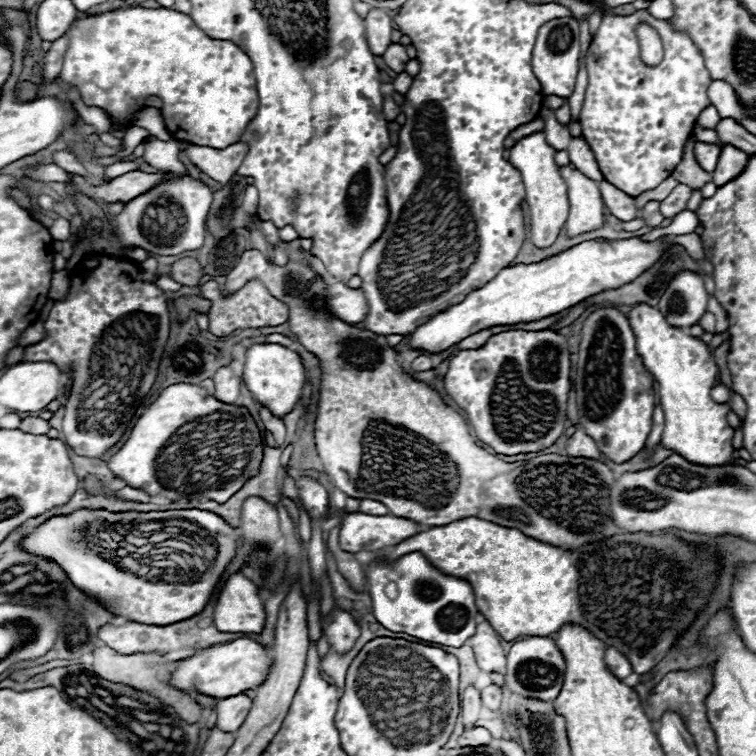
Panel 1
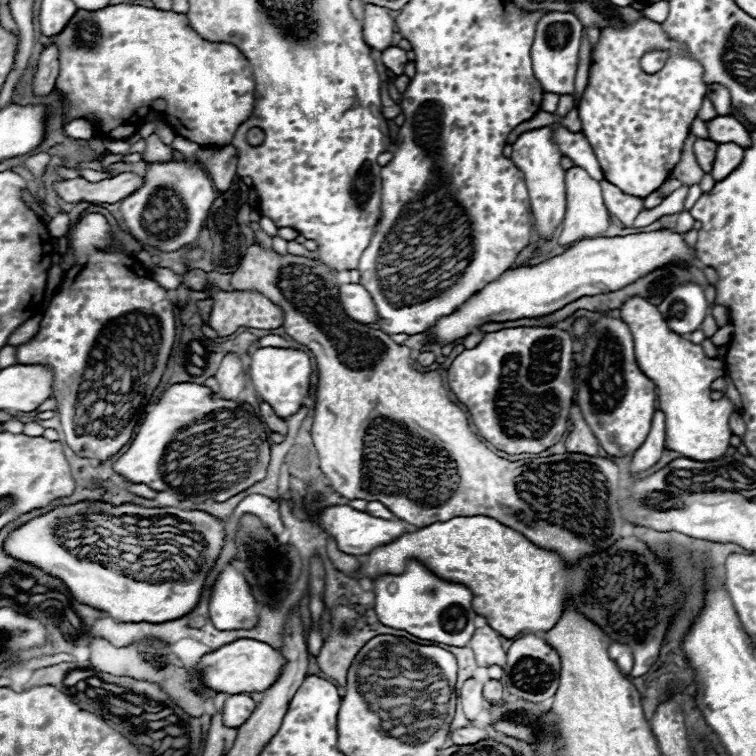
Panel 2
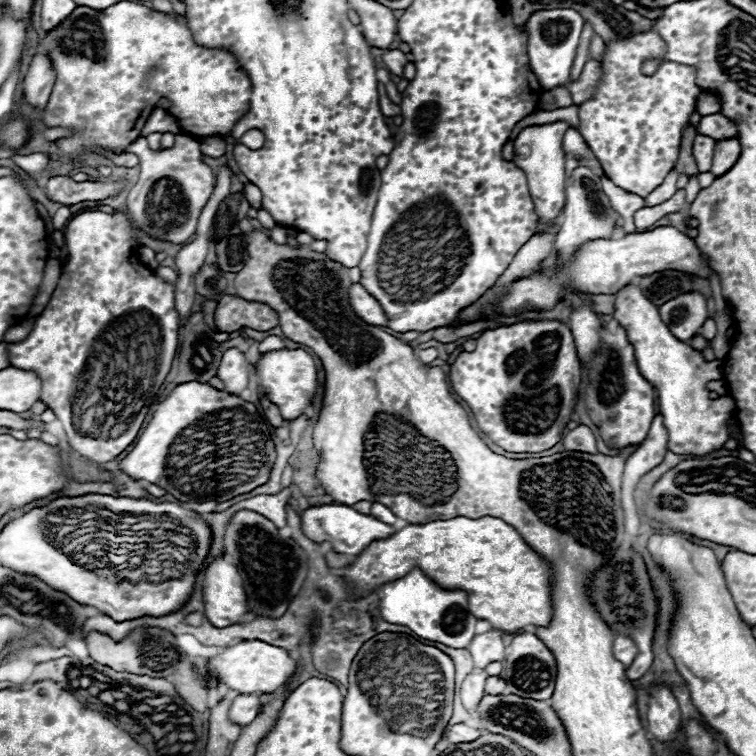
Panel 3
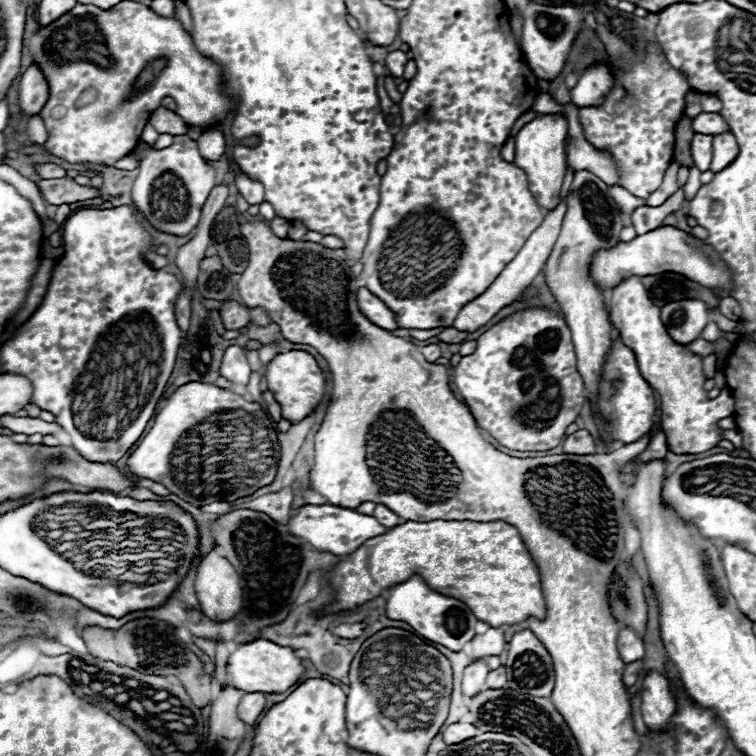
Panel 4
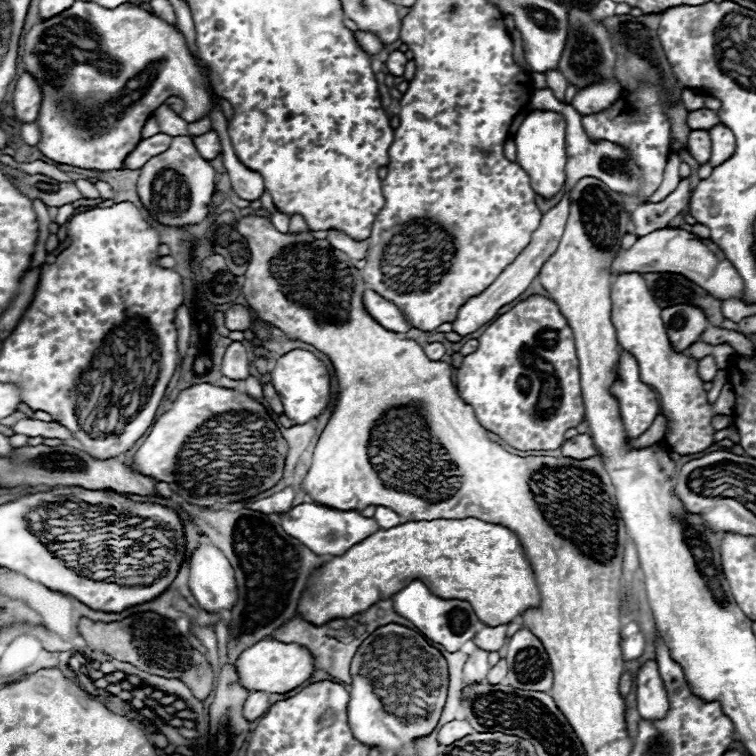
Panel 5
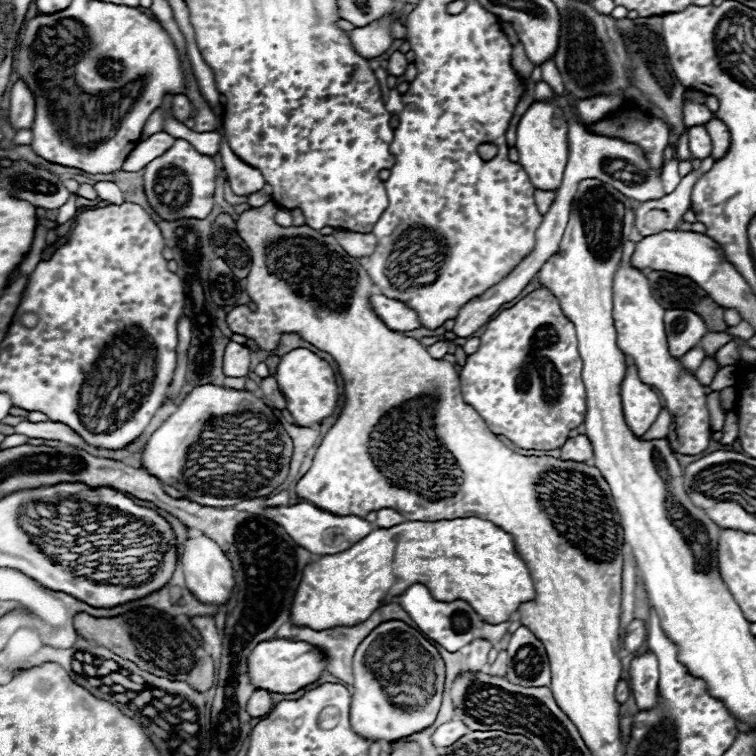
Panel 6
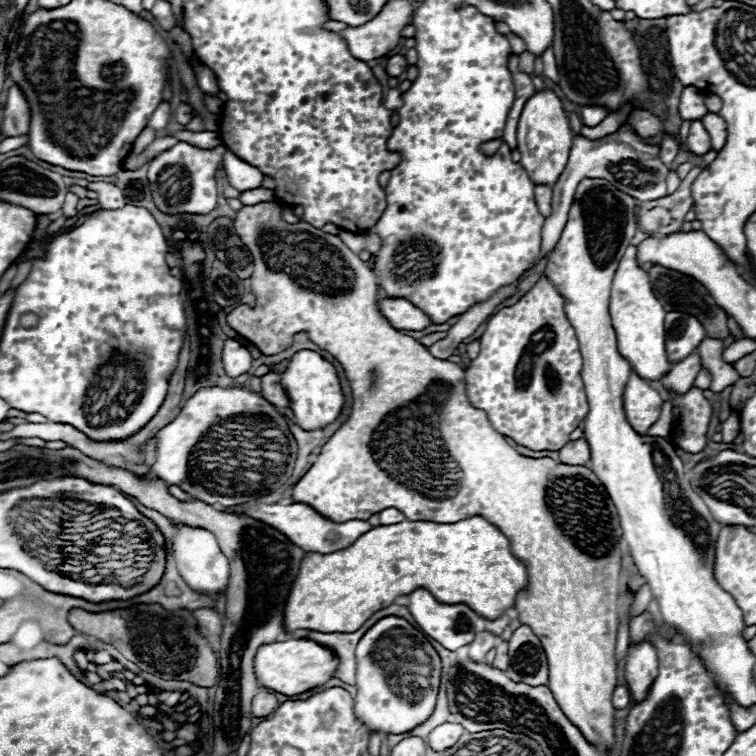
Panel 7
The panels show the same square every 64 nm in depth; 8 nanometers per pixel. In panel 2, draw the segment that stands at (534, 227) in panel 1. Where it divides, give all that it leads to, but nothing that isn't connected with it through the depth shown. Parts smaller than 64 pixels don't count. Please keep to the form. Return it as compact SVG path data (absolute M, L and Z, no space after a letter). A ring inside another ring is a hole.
M550 126L524 132L512 144L510 160L524 174L524 182L530 196L532 218L534 218L534 230L542 240L550 240L554 236L556 228L562 224L562 218L566 214L566 186L564 186L564 168L560 166L560 158L562 158L562 152L552 140Z

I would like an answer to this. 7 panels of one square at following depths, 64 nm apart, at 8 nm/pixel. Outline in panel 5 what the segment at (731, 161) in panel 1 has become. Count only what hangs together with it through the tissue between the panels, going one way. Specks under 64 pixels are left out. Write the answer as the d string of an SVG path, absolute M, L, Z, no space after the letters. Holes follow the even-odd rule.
M718 124L716 128L712 128L710 132L712 138L712 156L710 156L710 164L712 168L720 166L724 160L728 160L728 156L732 156L732 152L736 150L736 140L734 134L724 126Z

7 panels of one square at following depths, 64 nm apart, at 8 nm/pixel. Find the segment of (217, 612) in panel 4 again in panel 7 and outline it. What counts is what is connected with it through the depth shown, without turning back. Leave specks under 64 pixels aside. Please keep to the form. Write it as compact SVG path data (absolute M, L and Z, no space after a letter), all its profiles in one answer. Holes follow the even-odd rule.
M178 524L178 534L166 544L168 554L178 566L180 576L186 580L186 584L192 590L198 590L202 594L220 594L228 588L228 578L230 578L230 564L228 558L222 554L216 538L202 528L192 528L186 524Z

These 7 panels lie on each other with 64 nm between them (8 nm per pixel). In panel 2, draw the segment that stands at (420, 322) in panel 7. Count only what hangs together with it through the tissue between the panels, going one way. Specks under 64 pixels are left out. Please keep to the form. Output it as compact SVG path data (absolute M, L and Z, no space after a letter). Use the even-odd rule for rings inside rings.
M342 284L338 288L338 300L350 320L360 324L376 322L376 306L360 284Z

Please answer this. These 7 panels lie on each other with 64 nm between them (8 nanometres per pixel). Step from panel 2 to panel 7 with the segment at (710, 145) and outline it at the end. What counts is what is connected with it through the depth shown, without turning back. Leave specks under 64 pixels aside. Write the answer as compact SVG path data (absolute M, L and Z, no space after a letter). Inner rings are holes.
M692 122L686 144L688 144L688 150L696 156L704 156L710 150L710 136L702 126L702 122Z

